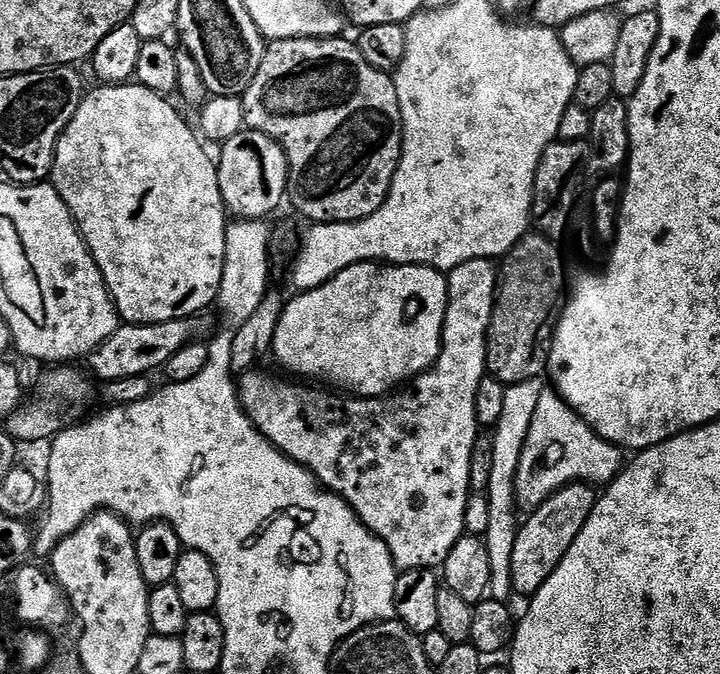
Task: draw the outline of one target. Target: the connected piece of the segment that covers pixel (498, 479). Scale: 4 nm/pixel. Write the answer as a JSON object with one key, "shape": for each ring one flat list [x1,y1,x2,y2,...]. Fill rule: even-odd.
{"shape":[[537,378,507,385,504,389,506,399,502,405,502,418,498,418,493,438,493,465,490,471,489,486,486,491,488,505,490,506,490,526,482,538,488,546,490,562,493,569,507,569,512,563,514,554,514,538,518,527,516,512,516,475,518,462,522,458,522,446,526,444,526,434,530,432,530,422,534,422,534,410,538,410,538,398,546,390,543,379]]}

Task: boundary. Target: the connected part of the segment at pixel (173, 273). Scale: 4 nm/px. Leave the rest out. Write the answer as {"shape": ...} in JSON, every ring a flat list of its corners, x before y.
{"shape":[[130,22,119,24,98,46,93,50,90,57,92,72,104,84,120,84,117,88,96,88,85,95,84,101,78,106,70,126,66,126,64,133,60,135,60,141,56,147,56,157,52,163,51,183,58,190,62,202,70,210,70,214,76,219,76,226,80,235,84,238,84,244,92,253,94,262,100,267,102,278,108,287,113,302,116,304,116,311,120,314,121,321,129,324,165,324,181,320,187,316,199,316,208,307,216,304,216,295,222,286,222,266,226,254,226,230,230,223,226,215,222,190,218,186,218,174,216,164,204,153,205,145,201,137,176,113,176,108,171,104,171,99,165,98,161,93,144,88,131,81,138,70,138,53,142,51,145,41,138,38,138,30]]}

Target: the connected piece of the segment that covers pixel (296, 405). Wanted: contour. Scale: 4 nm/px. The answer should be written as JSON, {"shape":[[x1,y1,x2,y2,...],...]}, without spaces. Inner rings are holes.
{"shape":[[471,260,462,262,462,266,453,268,447,273,448,277,448,305,446,306,446,318,444,329,440,339,440,357,437,358,432,367,427,368,421,376,417,376,407,386,393,391,391,394,379,398,345,398,340,394,333,394,328,390,321,390,316,386,303,388,300,384,291,384,288,380,279,380,268,372,253,370,245,372,239,377,238,391,240,393,240,405,244,413,252,420,252,424,268,441,273,444,283,456,288,456,294,462,308,469,323,487,329,492,335,492,346,503,356,511,356,517,362,524,374,533,380,541,388,547,392,555,392,561,397,569,429,569,436,570,443,565,445,558,454,550,454,546,460,537,465,535,464,519,466,518,466,506,470,495,470,466,471,452,474,450,475,440,478,435,476,423,476,411,474,410,474,394,478,394,478,386,486,378,488,366,488,327,492,317,492,307,496,297,496,273,497,265,491,260]]}

